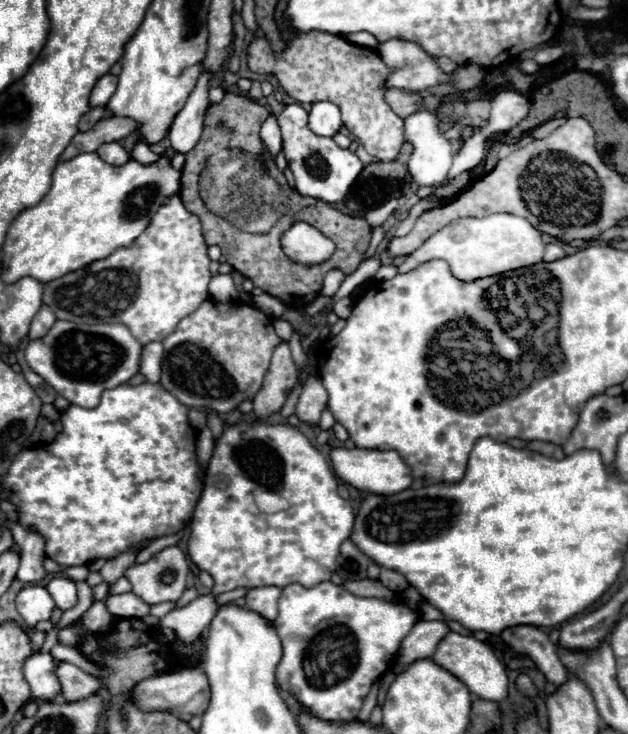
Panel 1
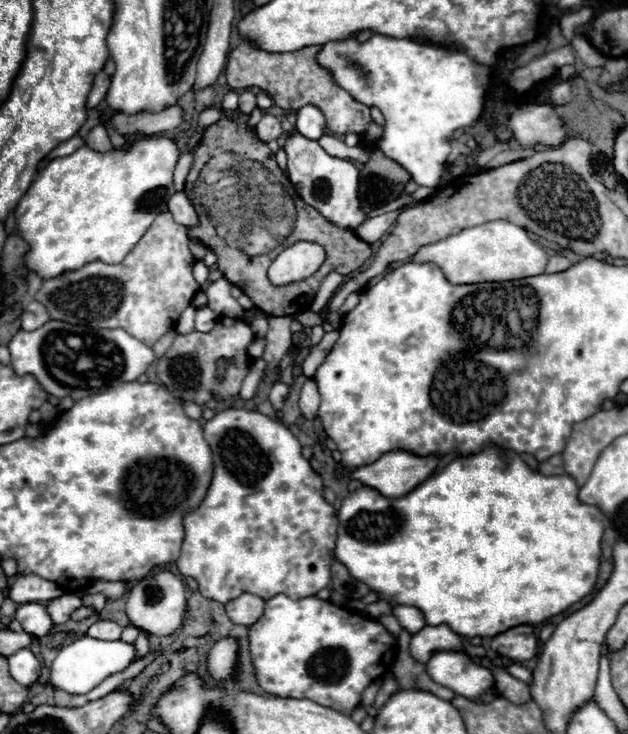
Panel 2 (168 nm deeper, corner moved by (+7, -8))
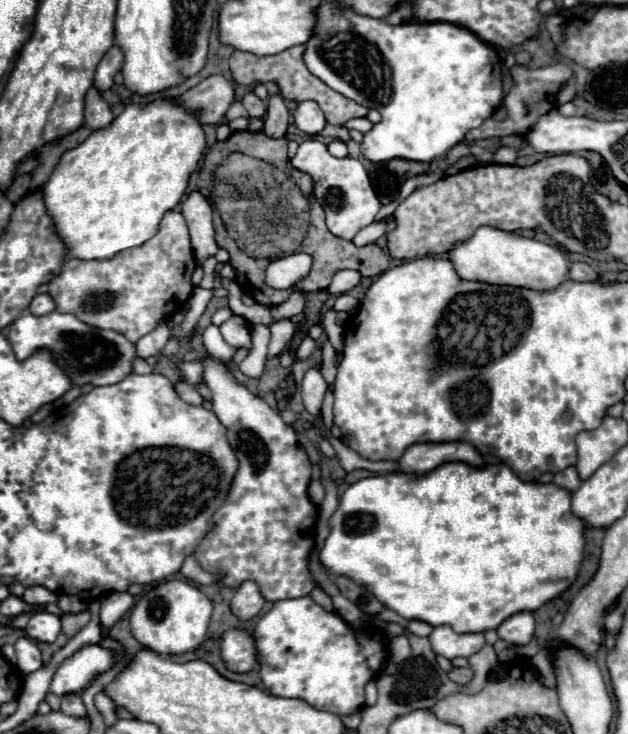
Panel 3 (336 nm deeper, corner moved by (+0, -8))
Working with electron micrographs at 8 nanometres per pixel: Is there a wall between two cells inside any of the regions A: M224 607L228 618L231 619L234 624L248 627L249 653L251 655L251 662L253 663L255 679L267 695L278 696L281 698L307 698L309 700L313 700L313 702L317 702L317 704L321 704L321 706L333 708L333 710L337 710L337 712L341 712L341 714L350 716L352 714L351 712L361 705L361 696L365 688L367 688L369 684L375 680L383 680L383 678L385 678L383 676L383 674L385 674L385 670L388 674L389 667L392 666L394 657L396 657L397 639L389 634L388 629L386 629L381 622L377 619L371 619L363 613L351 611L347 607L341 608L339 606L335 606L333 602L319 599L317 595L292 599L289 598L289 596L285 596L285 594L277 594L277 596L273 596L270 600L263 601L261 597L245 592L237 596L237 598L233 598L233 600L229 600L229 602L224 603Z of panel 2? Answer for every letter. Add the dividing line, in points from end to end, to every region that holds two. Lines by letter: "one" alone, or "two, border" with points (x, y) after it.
A: two, border (265, 601), (262, 614), (248, 627)

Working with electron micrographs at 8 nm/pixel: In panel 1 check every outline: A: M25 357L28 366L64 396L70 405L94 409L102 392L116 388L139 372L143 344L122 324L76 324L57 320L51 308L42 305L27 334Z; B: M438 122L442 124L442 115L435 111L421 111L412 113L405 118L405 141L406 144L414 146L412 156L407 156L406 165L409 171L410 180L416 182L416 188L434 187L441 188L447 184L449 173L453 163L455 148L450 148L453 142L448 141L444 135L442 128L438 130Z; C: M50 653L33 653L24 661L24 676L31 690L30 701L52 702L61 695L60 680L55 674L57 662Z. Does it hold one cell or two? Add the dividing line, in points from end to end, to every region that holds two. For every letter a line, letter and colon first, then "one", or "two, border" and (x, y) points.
A: two, border (57, 320), (42, 337), (28, 341)
B: one
C: one

